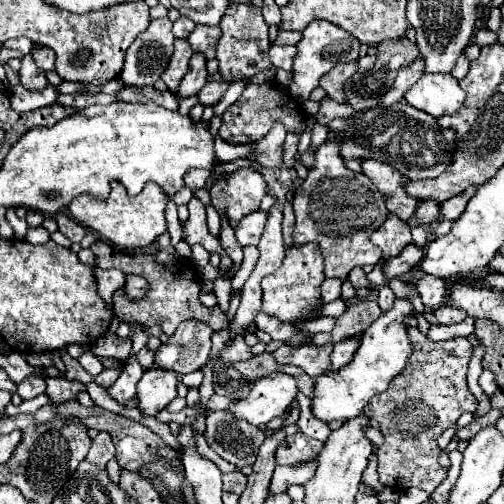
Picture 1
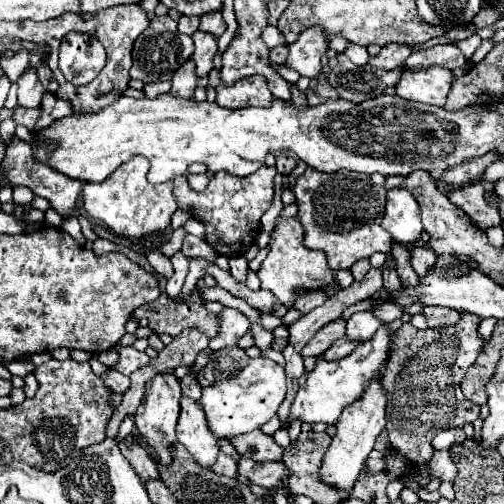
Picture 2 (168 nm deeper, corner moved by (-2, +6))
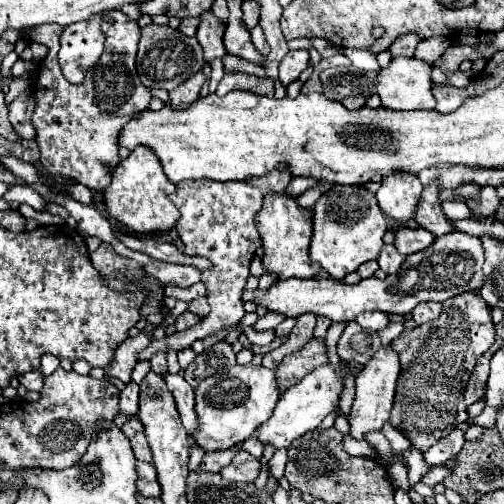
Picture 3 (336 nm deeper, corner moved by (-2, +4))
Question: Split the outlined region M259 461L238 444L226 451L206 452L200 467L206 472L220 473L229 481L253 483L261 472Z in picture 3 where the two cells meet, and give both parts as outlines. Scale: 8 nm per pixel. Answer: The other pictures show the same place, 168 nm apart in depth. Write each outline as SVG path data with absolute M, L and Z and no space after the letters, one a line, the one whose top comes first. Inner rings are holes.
M238 444L232 448L227 448L226 451L206 452L200 467L206 472L221 473L221 470L229 465L232 457L239 453L241 449L241 444Z
M244 449L232 457L229 465L221 470L221 476L229 481L253 483L261 472L261 462Z

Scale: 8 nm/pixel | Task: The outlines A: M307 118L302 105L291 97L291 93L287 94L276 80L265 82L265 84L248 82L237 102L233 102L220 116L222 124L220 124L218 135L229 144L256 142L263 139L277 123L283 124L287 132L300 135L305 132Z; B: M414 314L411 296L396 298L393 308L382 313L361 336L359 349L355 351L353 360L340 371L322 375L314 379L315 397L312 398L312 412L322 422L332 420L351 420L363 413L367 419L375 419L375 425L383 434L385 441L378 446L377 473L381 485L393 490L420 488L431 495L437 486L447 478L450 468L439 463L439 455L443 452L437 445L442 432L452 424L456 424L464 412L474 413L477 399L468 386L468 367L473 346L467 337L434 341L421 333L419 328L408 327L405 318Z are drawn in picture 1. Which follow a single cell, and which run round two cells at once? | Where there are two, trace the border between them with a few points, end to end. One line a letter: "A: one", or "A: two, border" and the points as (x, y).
A: one
B: two, border (408, 327), (412, 352), (403, 370), (362, 412)

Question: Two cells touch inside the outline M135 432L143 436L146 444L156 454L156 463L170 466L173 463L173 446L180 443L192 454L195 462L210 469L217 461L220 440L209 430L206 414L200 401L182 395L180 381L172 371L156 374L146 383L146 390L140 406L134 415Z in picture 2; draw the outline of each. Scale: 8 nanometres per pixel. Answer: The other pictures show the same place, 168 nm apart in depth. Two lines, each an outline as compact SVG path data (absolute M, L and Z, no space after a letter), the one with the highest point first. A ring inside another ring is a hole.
M172 371L156 374L146 383L146 390L140 406L134 415L135 432L143 436L146 444L156 454L156 463L170 466L173 463L173 446L177 445L176 426L180 415L182 391L180 381Z
M182 395L180 415L176 426L178 443L192 454L195 462L210 469L217 461L220 452L220 440L209 430L206 414L200 401Z

